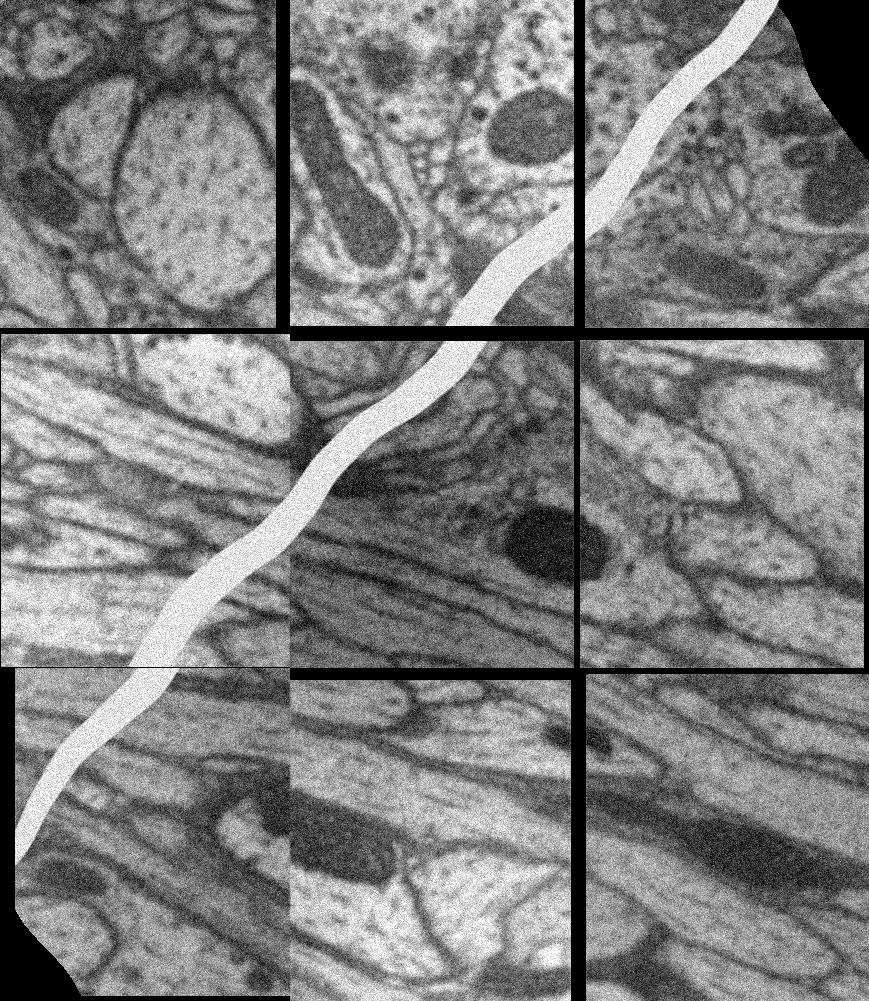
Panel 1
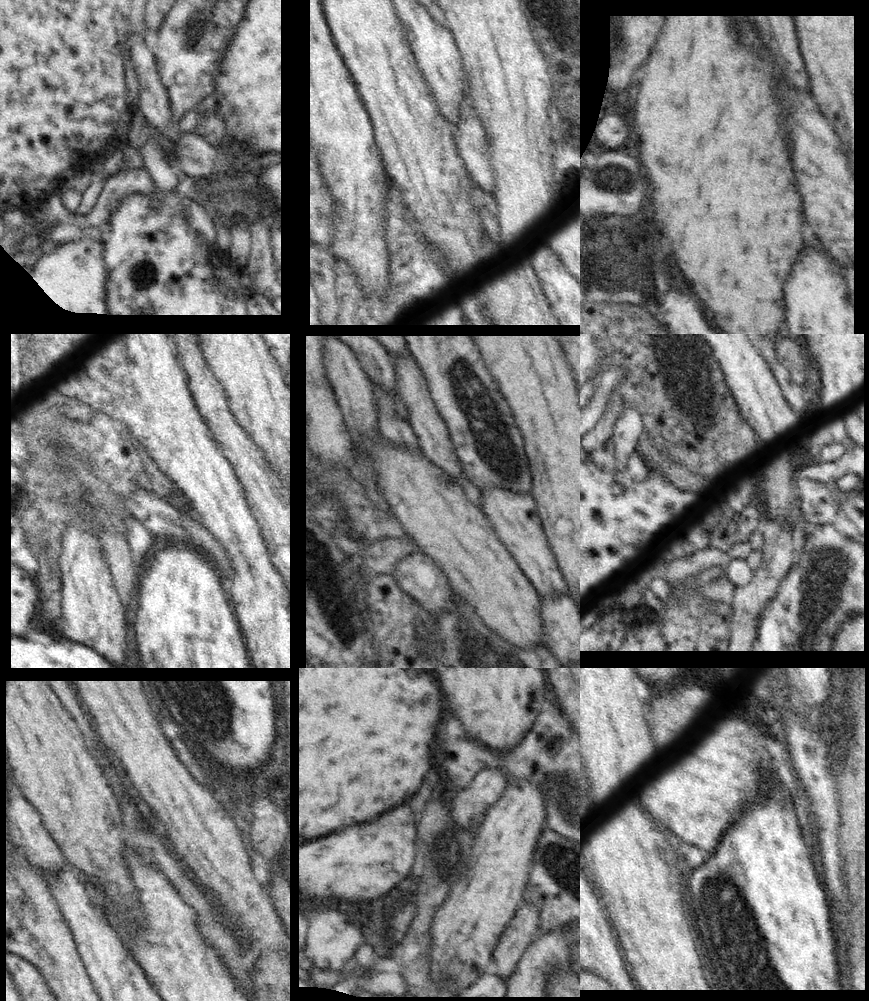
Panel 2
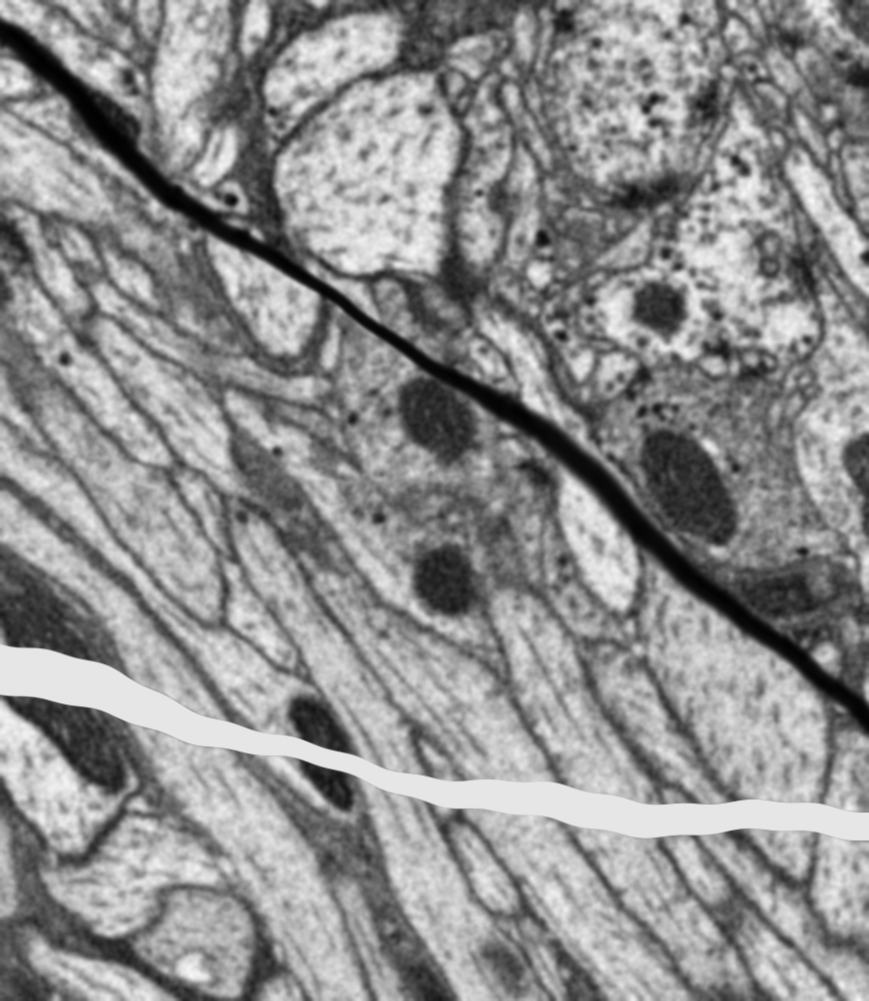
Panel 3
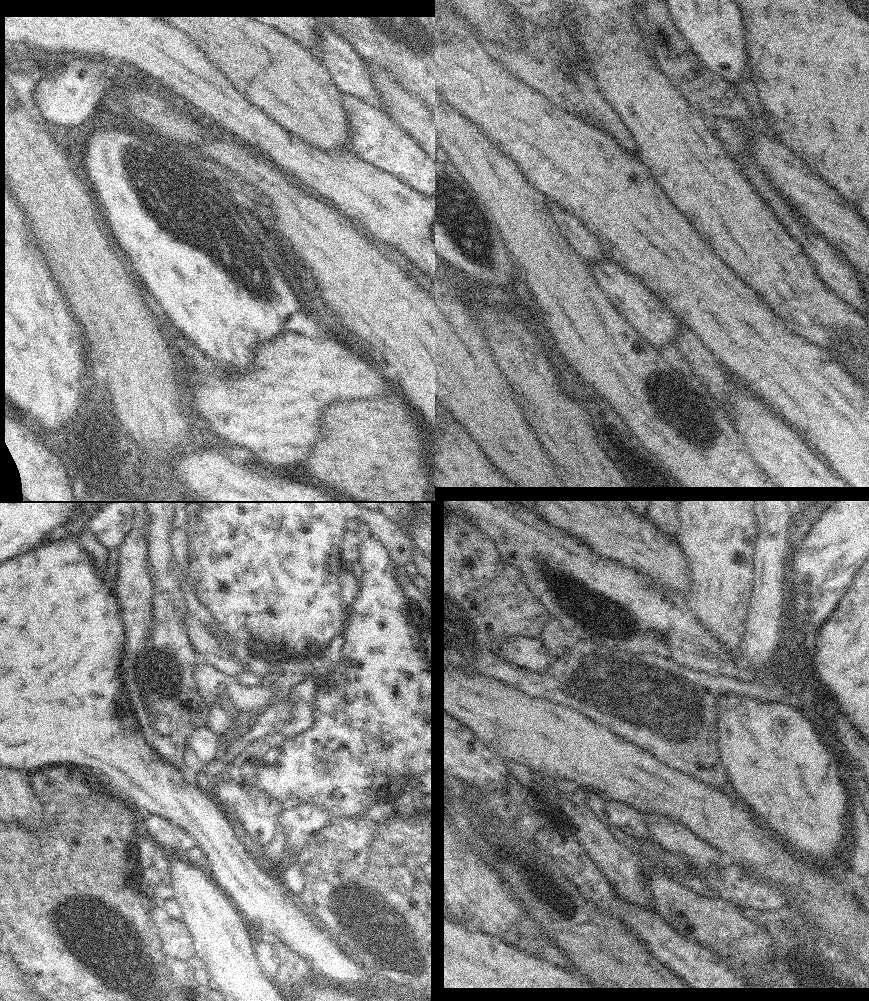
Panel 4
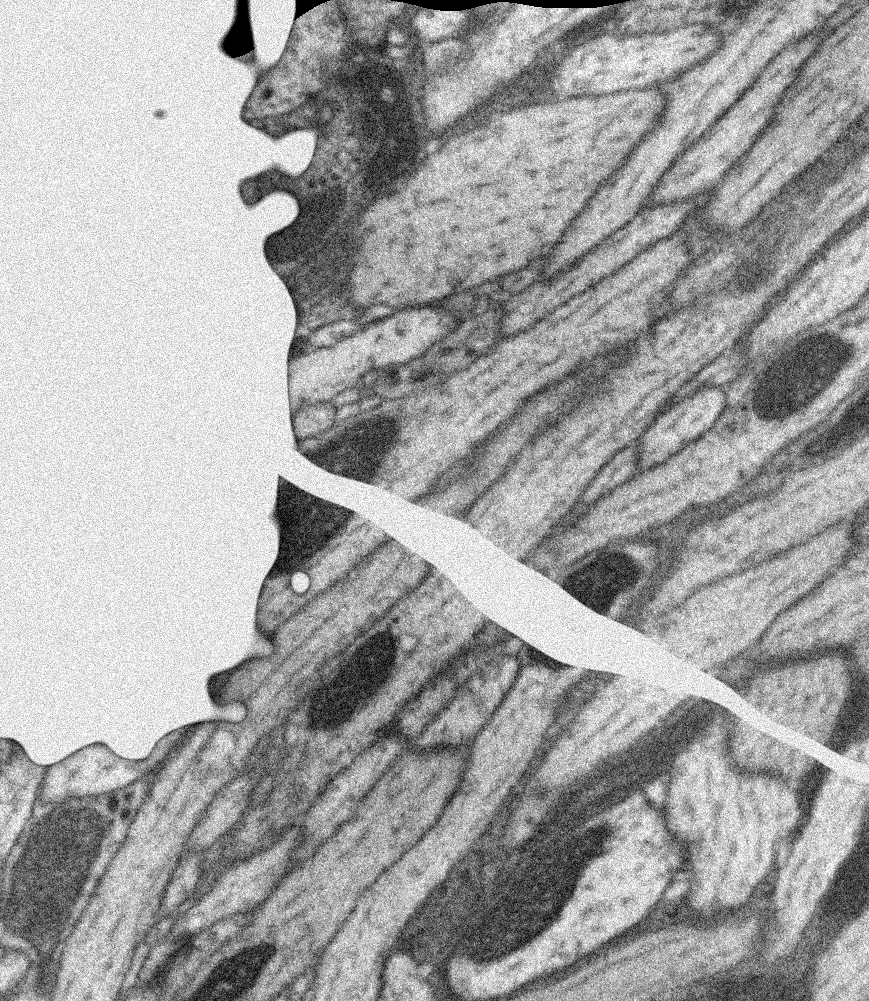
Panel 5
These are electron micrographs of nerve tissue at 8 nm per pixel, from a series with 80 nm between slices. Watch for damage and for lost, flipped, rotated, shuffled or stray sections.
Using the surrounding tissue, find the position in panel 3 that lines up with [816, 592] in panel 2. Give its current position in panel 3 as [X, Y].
[464, 275]

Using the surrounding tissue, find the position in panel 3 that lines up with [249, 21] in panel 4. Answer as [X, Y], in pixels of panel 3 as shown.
[132, 459]

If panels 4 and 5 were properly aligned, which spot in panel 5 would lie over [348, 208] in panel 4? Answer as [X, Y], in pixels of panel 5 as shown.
[539, 740]

